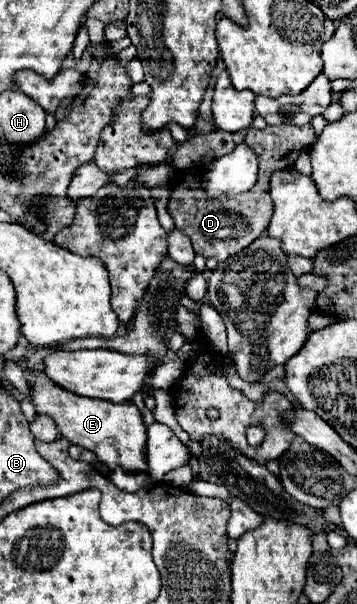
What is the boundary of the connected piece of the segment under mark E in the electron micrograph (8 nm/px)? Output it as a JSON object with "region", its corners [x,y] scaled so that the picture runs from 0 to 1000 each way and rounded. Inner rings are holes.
{"region":[[[112,613],[90,616],[90,623],[90,666],[101,672],[101,685],[140,689],[168,709],[174,725],[241,745],[258,745],[275,762],[291,765],[308,778],[342,775],[364,785],[409,781],[409,705],[398,699],[392,679],[375,672],[370,662],[342,669],[297,669],[291,662],[207,656],[202,649],[162,642]]]}

